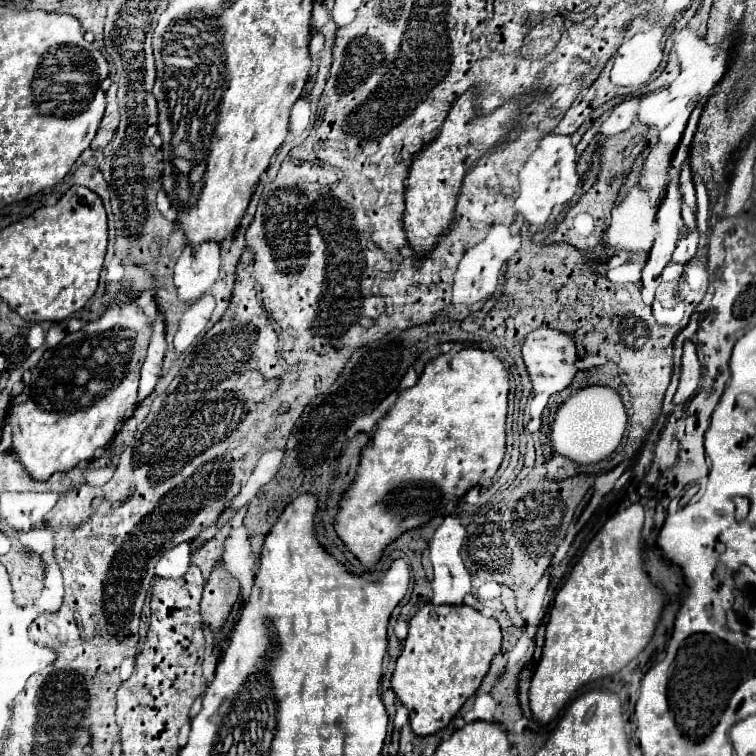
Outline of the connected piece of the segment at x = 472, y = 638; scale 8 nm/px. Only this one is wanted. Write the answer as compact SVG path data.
M426 603L412 619L408 627L408 637L404 639L402 653L396 661L396 669L392 675L392 691L396 693L396 699L408 709L412 731L420 737L432 735L440 729L444 729L450 719L460 711L464 701L476 693L480 687L484 675L488 673L492 657L500 651L500 625L494 617L484 617L478 609L468 605L434 605Z

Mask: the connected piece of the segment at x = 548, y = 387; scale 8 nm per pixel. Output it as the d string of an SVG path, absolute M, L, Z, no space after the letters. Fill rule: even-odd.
M540 327L540 329L532 331L526 337L526 343L522 347L522 357L524 357L524 363L528 367L534 393L546 393L546 395L562 393L578 373L578 367L576 367L576 361L578 361L576 337L566 333L566 331L560 331L560 329Z

